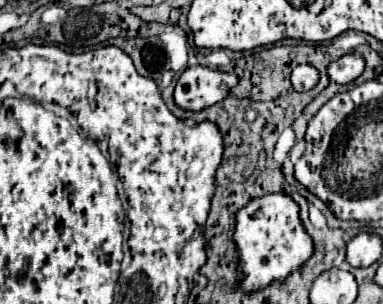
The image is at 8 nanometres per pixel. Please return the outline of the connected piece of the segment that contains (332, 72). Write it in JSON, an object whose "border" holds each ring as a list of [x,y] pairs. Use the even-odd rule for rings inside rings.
{"border":[[[350,54],[330,62],[328,78],[336,84],[350,84],[364,72],[364,58],[354,58]]]}

